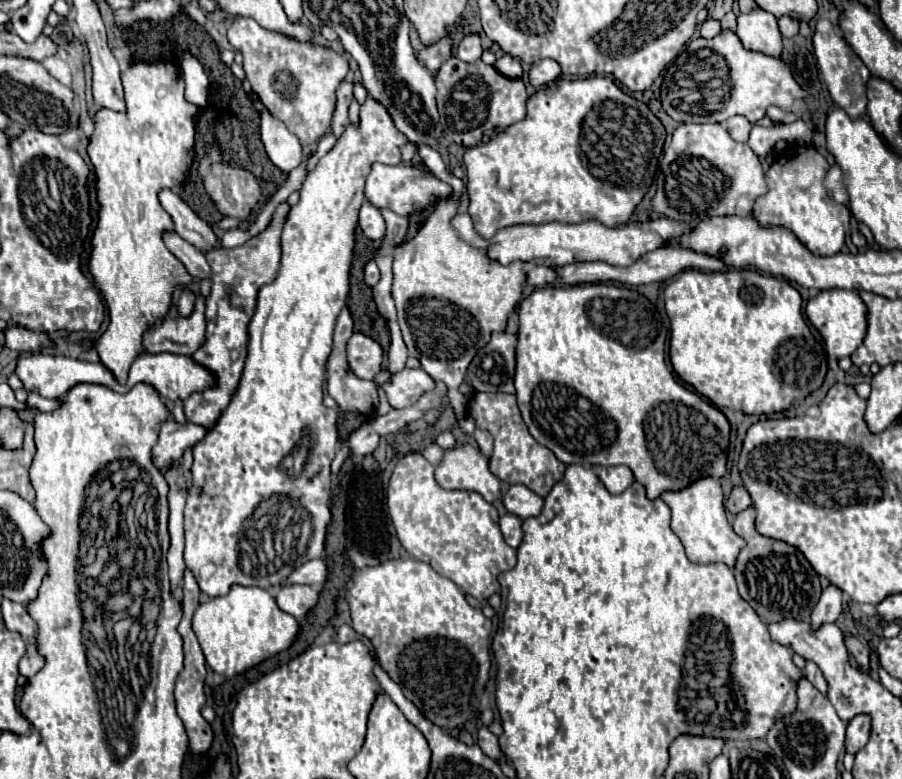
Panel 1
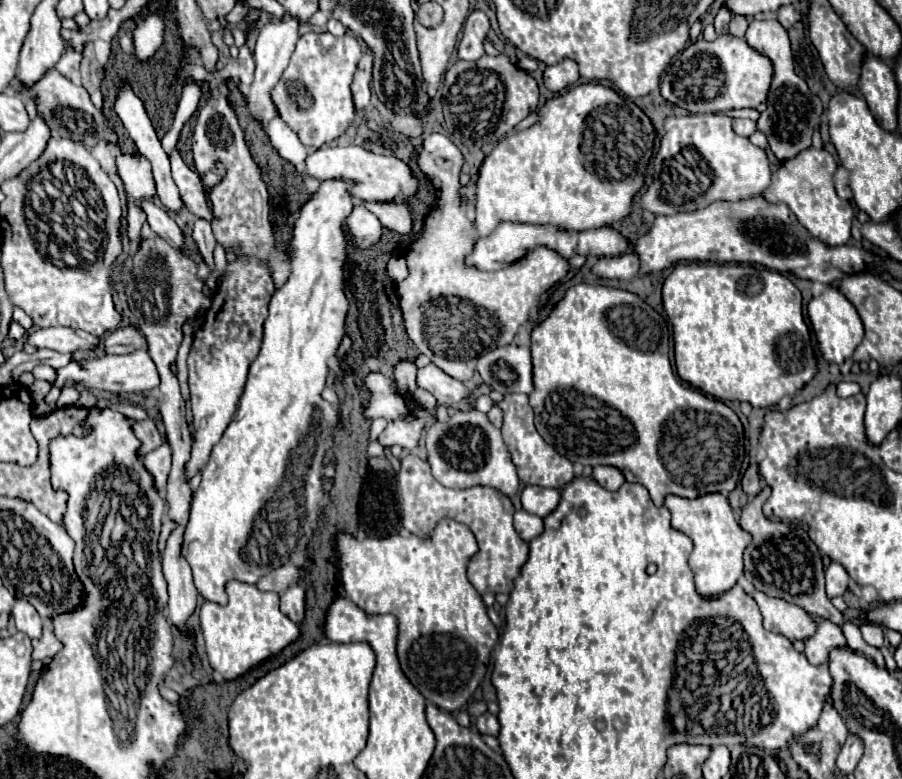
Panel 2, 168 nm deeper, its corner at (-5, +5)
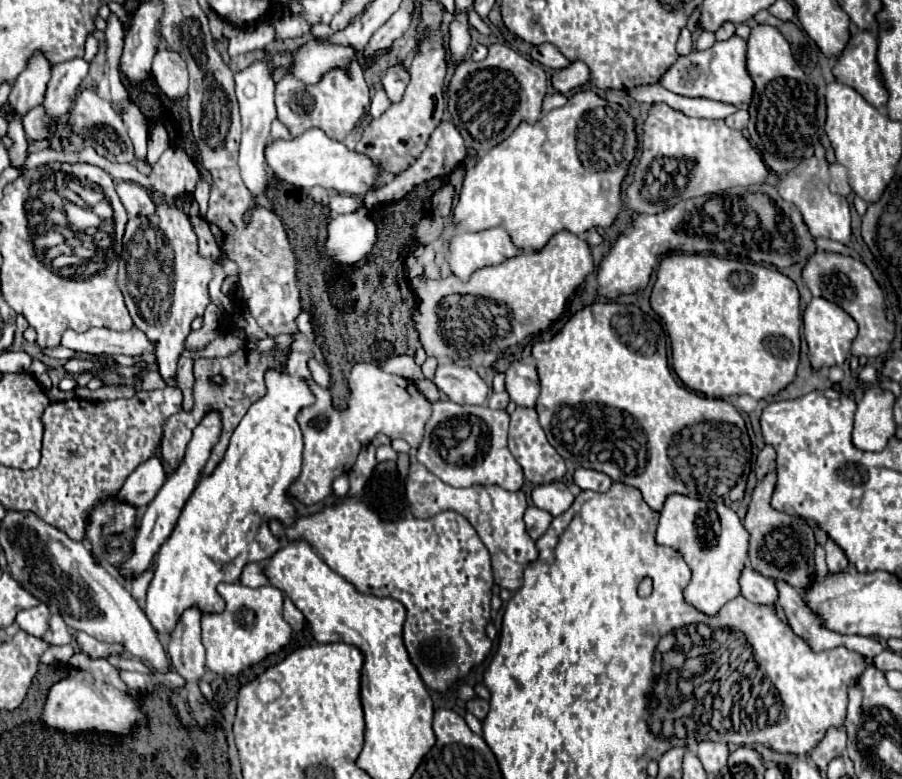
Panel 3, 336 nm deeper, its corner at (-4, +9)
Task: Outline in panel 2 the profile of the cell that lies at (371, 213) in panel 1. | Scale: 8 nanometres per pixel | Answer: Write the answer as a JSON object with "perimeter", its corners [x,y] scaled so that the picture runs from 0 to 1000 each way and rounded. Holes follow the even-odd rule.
{"perimeter":[[[392,264],[390,275],[384,280],[384,293],[386,293],[386,300],[390,303],[392,316],[399,321],[410,318],[424,303],[421,282],[404,264]]]}

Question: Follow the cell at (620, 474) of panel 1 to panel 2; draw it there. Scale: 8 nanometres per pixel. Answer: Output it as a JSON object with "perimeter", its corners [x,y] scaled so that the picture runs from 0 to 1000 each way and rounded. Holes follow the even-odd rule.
{"perimeter":[[[661,598],[656,603],[656,614],[674,629],[685,629],[692,621],[692,611],[687,608],[687,603],[678,601],[678,598]]]}

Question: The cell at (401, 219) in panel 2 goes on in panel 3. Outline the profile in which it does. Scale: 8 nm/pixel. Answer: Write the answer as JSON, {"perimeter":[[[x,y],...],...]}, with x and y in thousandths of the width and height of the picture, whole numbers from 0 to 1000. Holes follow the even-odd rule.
{"perimeter":[[[374,249],[365,259],[367,275],[382,275],[382,272],[394,272],[400,264],[400,254],[385,252],[385,249]]]}

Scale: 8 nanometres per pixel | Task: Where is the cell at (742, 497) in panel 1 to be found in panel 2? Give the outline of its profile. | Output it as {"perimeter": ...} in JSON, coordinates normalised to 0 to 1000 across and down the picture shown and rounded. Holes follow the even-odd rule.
{"perimeter":[[[834,596],[829,603],[827,603],[827,608],[823,611],[823,626],[825,626],[825,632],[834,639],[834,637],[838,637],[843,629],[845,629],[845,614],[843,614],[843,608],[840,608],[840,596]]]}

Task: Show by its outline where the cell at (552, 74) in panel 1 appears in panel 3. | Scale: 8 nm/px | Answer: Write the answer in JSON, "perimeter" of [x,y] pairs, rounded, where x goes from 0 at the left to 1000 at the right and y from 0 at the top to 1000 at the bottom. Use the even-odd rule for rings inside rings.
{"perimeter":[[[633,80],[631,85],[618,90],[611,98],[611,108],[615,116],[620,116],[622,121],[631,121],[649,108],[653,108],[653,87],[646,80]]]}

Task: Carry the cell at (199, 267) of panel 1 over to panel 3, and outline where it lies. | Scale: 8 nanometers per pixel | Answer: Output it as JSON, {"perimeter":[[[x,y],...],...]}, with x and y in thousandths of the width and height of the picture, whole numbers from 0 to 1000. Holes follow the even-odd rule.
{"perimeter":[[[132,234],[130,249],[145,277],[167,277],[172,275],[172,259],[163,249],[163,244],[147,234]]]}

